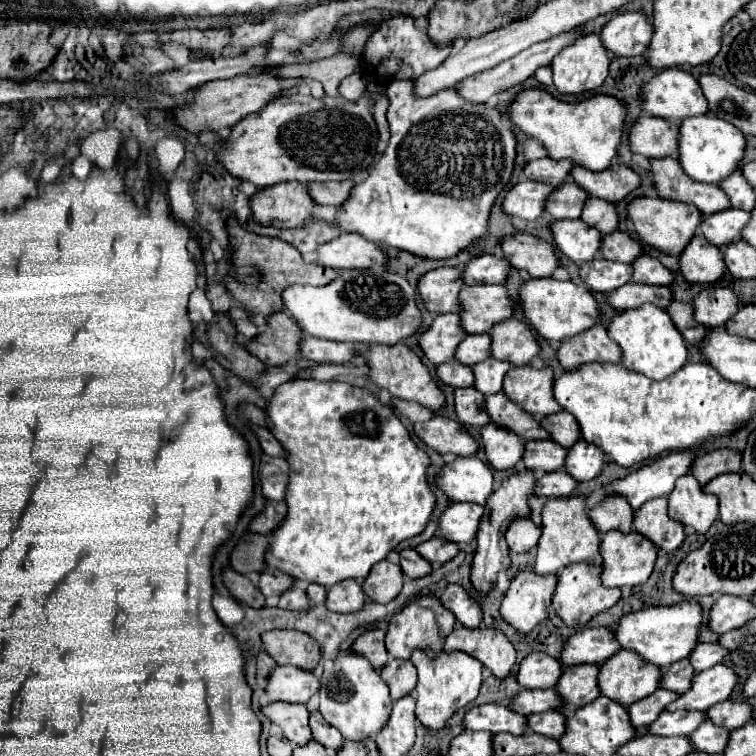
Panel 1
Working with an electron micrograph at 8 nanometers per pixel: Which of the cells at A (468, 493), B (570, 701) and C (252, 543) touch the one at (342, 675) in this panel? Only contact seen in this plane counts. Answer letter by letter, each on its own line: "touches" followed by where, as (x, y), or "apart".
A: apart
B: apart
C: apart

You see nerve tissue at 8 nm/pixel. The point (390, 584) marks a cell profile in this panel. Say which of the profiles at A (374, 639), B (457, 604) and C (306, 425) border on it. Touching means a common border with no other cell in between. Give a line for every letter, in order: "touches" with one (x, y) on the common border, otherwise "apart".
A: apart
B: apart
C: touches (371, 568)

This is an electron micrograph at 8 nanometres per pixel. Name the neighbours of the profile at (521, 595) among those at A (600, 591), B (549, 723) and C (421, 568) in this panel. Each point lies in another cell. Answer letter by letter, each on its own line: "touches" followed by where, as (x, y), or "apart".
A: touches (554, 590)
B: apart
C: apart

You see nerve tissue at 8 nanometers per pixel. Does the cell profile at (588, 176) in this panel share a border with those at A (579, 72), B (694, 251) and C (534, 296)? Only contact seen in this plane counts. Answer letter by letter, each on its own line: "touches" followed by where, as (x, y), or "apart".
A: apart
B: apart
C: apart

